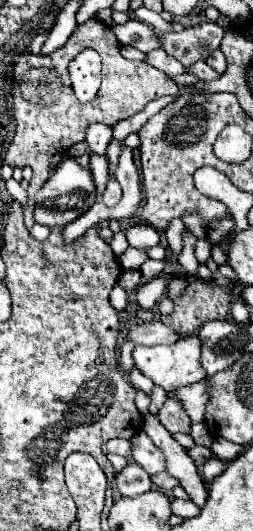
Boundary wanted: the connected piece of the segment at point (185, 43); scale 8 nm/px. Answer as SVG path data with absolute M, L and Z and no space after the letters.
M206 21L180 33L160 33L160 43L168 55L176 57L184 67L188 67L194 61L208 59L210 53L220 47L222 37L224 29L218 23Z

